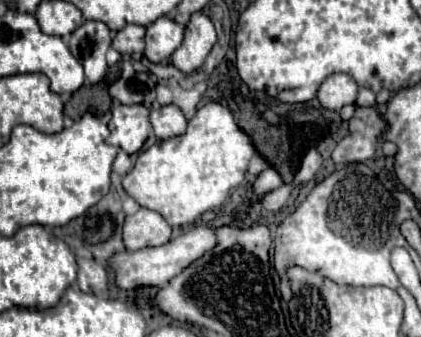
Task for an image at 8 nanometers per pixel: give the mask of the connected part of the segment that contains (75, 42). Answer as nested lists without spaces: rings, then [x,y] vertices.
[[[86,21],[68,37],[68,49],[82,63],[90,83],[98,83],[106,75],[106,51],[110,43],[110,29],[100,21]]]

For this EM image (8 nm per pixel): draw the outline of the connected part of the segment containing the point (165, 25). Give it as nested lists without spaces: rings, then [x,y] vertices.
[[[160,17],[158,21],[146,27],[146,59],[152,63],[162,63],[172,57],[184,37],[184,27],[174,23],[168,17]]]

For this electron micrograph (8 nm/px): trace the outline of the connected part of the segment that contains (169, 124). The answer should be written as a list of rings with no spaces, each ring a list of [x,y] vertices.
[[[154,105],[152,113],[150,113],[150,121],[154,127],[154,133],[158,139],[170,139],[170,137],[178,137],[186,131],[186,117],[182,113],[180,107],[176,105]]]

